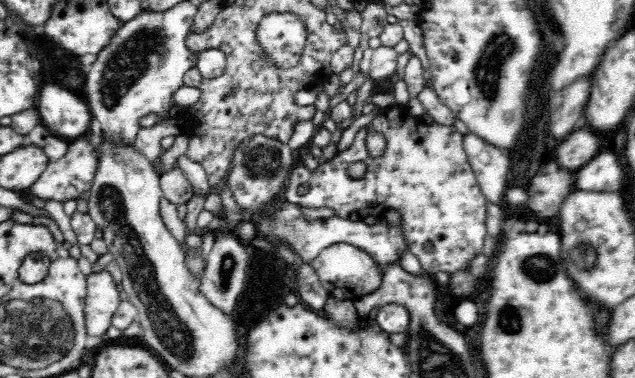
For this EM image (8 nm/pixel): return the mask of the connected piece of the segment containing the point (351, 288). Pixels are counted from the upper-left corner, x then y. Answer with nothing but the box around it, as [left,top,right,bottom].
[310,243,382,300]

